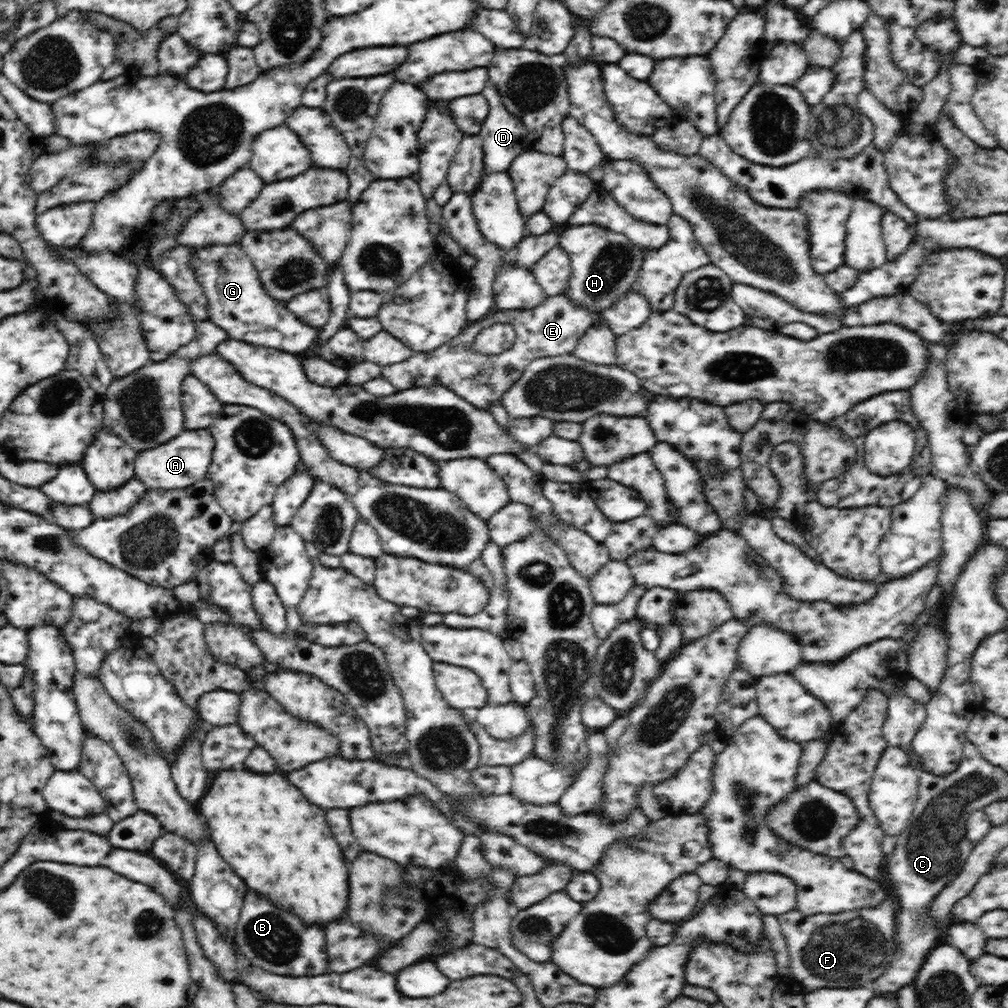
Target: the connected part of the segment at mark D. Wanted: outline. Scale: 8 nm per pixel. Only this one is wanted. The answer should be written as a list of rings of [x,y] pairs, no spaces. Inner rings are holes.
[[[487,85],[485,90],[481,93],[486,99],[489,112],[482,122],[482,128],[479,131],[480,138],[483,140],[484,149],[484,174],[482,179],[488,174],[494,174],[494,172],[507,172],[507,167],[510,166],[510,162],[522,154],[524,149],[530,147],[528,138],[528,129],[526,125],[522,124],[522,121],[508,112],[508,109],[504,106],[503,98],[495,86]]]

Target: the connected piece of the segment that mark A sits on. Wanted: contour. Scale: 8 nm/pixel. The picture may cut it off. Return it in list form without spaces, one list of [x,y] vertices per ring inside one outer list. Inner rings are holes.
[[[184,430],[166,444],[138,453],[133,477],[142,482],[148,491],[177,490],[177,488],[181,490],[186,486],[192,486],[194,482],[205,478],[213,464],[215,444],[214,436],[208,430]]]

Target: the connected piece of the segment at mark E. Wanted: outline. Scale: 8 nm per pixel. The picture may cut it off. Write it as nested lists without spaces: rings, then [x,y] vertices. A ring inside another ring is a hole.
[[[563,295],[546,297],[544,302],[530,310],[494,310],[479,321],[470,322],[458,336],[450,338],[436,350],[418,352],[410,356],[406,362],[382,368],[381,376],[395,391],[408,390],[414,386],[430,386],[431,383],[442,384],[466,402],[488,409],[492,404],[500,404],[502,394],[510,390],[511,384],[522,376],[522,370],[534,358],[573,354],[578,340],[595,323],[596,316],[592,311],[574,304],[570,297]],[[498,323],[513,326],[514,344],[500,354],[484,354],[480,348],[473,346],[474,339],[484,329]]]

